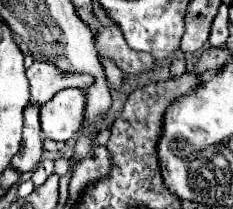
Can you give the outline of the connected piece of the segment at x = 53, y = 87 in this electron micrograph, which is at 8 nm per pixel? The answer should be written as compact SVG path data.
M34 61L26 69L26 77L30 81L30 103L34 105L44 105L50 101L58 91L66 87L86 87L92 83L90 75L72 75L72 73L62 73L50 63L40 63Z

